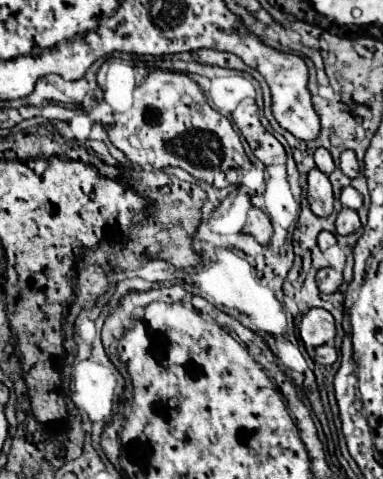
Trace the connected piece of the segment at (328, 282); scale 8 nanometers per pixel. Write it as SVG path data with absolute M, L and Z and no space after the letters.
M326 267L326 269L318 271L316 281L318 281L318 289L322 293L336 293L338 287L340 287L340 283L342 283L342 273L334 271L332 267Z

